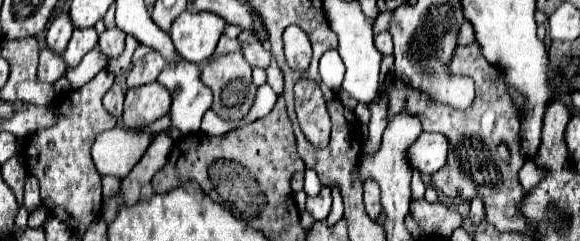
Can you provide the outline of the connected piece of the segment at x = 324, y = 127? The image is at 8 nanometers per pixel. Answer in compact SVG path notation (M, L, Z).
M300 78L294 86L294 92L296 92L296 114L302 132L314 146L318 148L328 146L330 114L326 110L326 102L318 84L308 78Z

